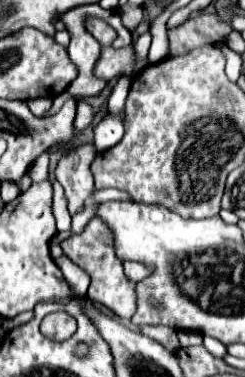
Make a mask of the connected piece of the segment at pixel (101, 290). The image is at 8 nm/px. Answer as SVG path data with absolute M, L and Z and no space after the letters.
M90 219L82 233L70 235L66 241L60 243L60 247L70 261L74 261L76 265L80 265L84 271L90 273L90 277L92 277L92 283L88 287L90 301L108 307L122 319L130 319L134 315L134 311L136 311L136 283L124 275L122 261L116 257L114 247L112 247L112 231L108 231L104 221Z

